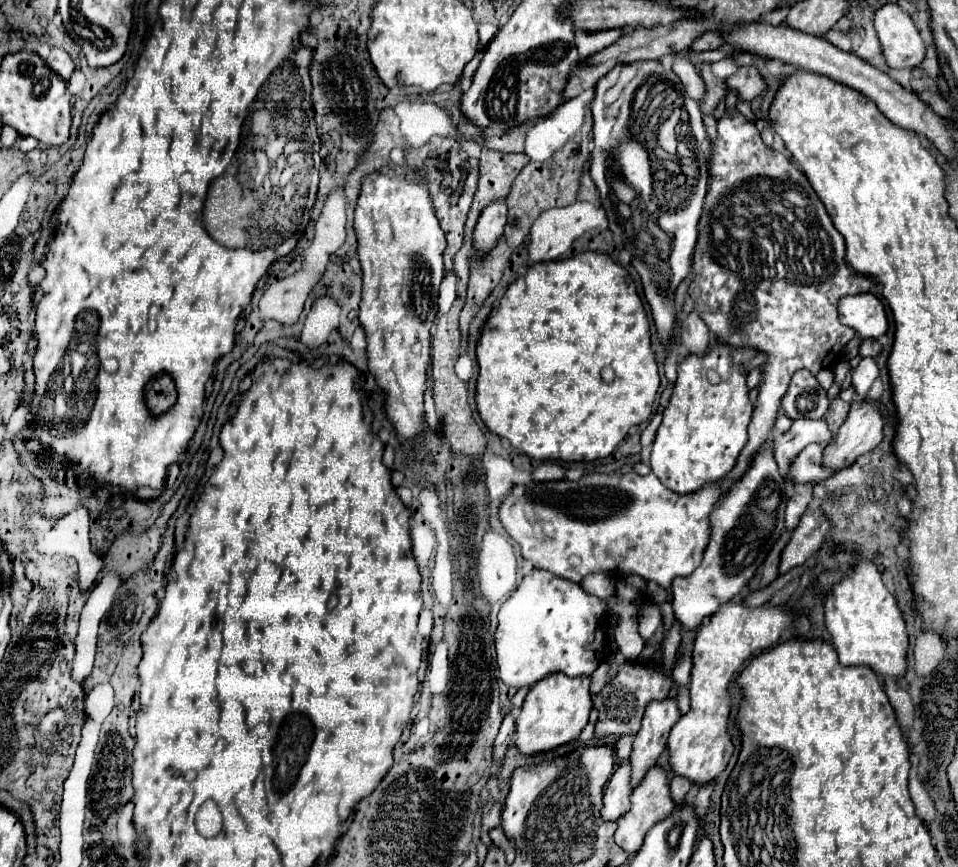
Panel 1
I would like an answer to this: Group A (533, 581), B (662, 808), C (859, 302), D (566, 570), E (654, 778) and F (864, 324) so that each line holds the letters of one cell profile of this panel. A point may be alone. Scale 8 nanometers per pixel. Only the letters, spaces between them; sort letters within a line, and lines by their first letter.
A
B E
C F
D

